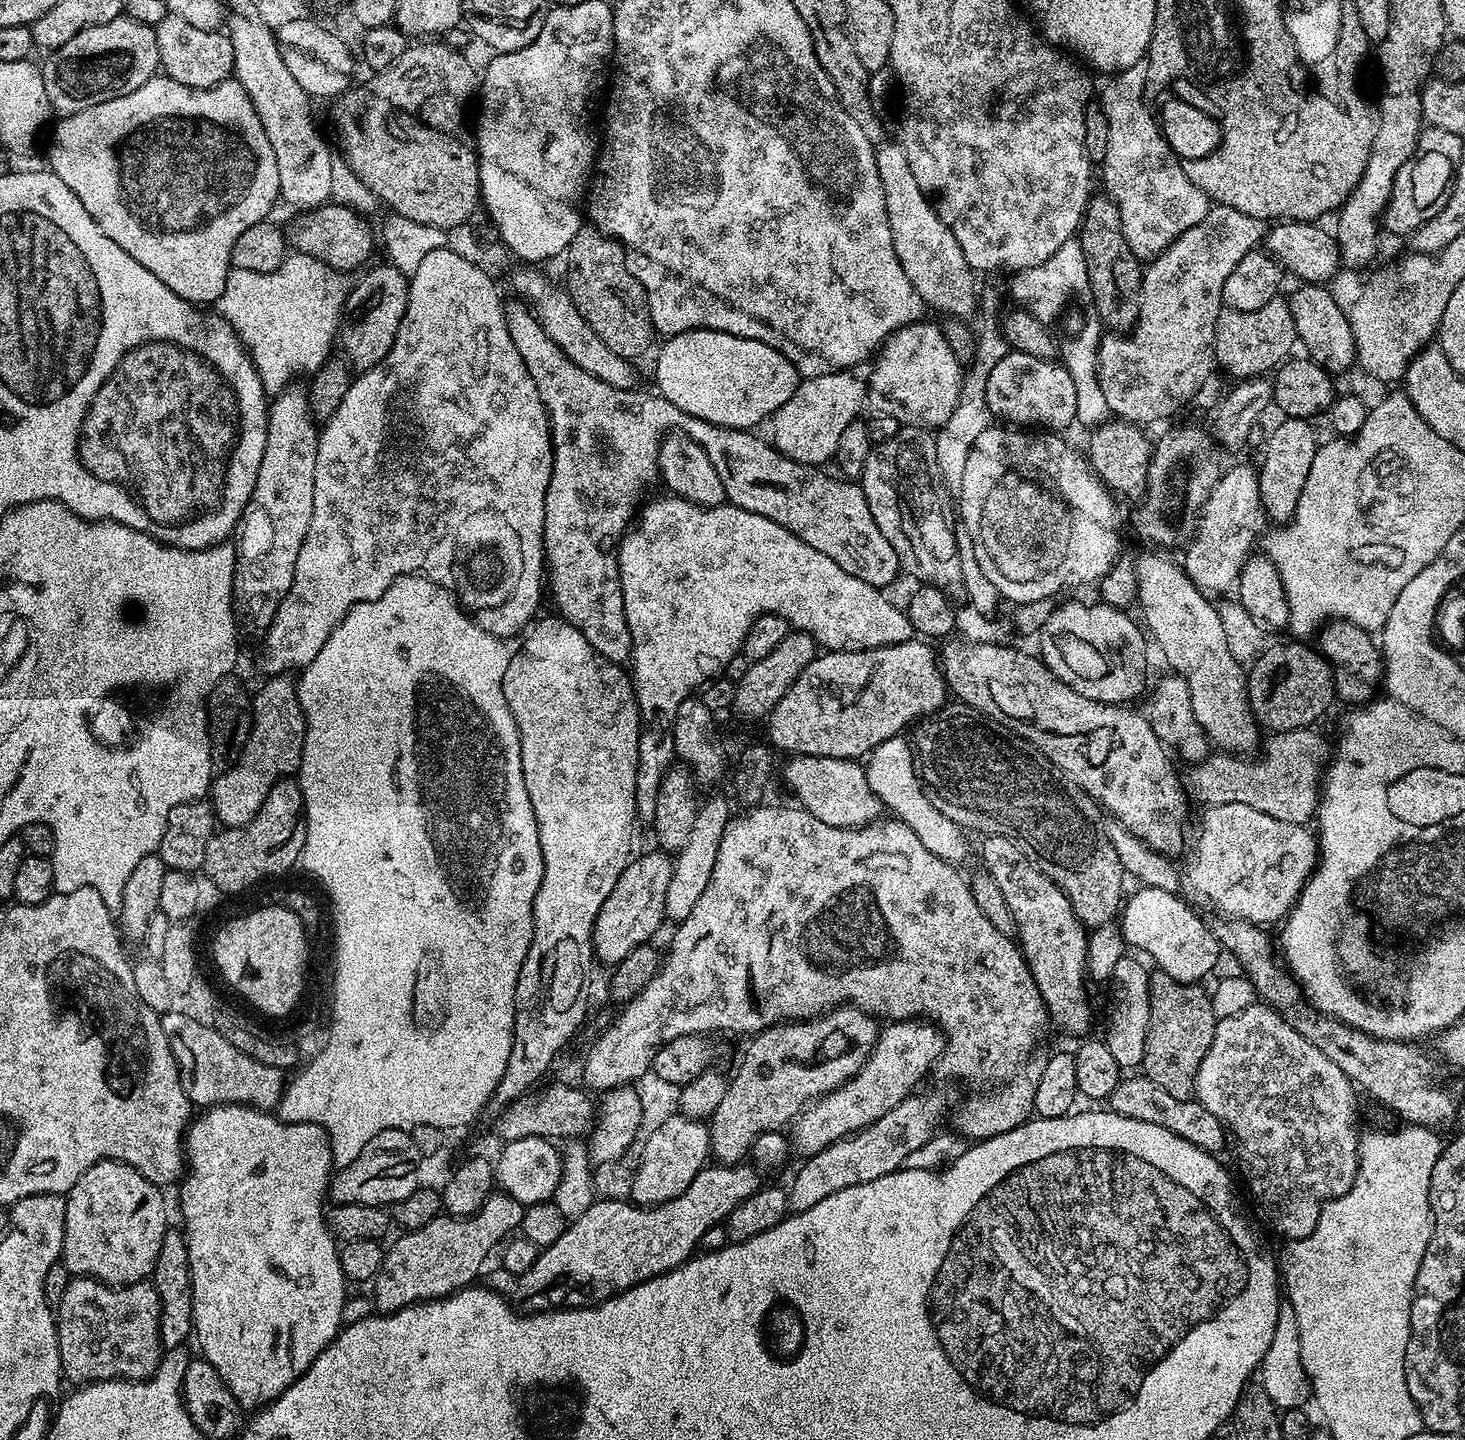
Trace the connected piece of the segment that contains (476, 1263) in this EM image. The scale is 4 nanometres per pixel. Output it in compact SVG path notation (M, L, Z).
M496 1190L473 1216L441 1214L418 1230L404 1232L386 1248L384 1261L374 1281L375 1307L377 1304L380 1307L377 1309L384 1314L397 1312L411 1304L423 1304L425 1300L443 1300L445 1296L469 1287L479 1274L488 1251L523 1225L524 1210L525 1205Z

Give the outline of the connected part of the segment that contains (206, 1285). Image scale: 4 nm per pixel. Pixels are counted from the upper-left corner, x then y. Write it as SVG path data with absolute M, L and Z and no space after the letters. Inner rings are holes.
M218 1104L201 1111L199 1115L189 1123L186 1129L186 1156L190 1161L190 1167L187 1169L186 1175L183 1177L179 1188L181 1187L180 1204L184 1207L184 1225L182 1225L182 1228L186 1233L186 1239L188 1241L188 1261L190 1262L190 1274L192 1275L192 1323L194 1325L194 1336L195 1339L200 1339L200 1348L204 1351L201 1352L203 1359L208 1360L210 1366L214 1366L214 1370L218 1370L218 1374L222 1374L222 1382L226 1382L226 1386L230 1386L230 1394L234 1394L234 1398L240 1403L241 1409L249 1410L248 1408L252 1408L251 1410L259 1410L279 1398L295 1380L303 1376L314 1362L314 1358L318 1358L318 1354L322 1354L322 1350L326 1350L332 1345L332 1341L336 1339L342 1328L342 1306L346 1299L346 1291L344 1292L346 1281L344 1271L340 1265L338 1241L328 1228L326 1205L324 1206L324 1200L326 1204L326 1197L328 1196L330 1177L334 1172L334 1165L332 1163L332 1141L329 1140L326 1129L320 1124L288 1124L285 1120L280 1119L279 1115L273 1114L268 1110L250 1108L247 1104Z

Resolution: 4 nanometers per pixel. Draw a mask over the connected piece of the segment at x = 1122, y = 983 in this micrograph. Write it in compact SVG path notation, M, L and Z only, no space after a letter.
M1125 954L1115 962L1112 976L1108 981L1108 987L1110 987L1109 1024L1106 1028L1106 1034L1104 1034L1104 1041L1110 1049L1110 1054L1117 1059L1121 1069L1124 1070L1137 1069L1143 1063L1146 1030L1149 1026L1150 1016L1150 974L1148 970L1145 970L1140 961L1130 956L1130 954Z

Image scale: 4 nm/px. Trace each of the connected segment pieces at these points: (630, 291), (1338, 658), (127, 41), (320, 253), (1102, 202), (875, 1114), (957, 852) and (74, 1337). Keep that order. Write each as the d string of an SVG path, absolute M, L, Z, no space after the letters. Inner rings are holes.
M582 226L570 242L568 259L568 284L566 291L578 306L578 314L624 360L635 361L652 344L654 329L646 290L630 274L628 253L619 240L605 236L595 226Z
M1333 620L1319 629L1320 644L1318 651L1325 656L1334 669L1336 678L1336 696L1344 699L1351 706L1363 706L1377 695L1376 687L1381 687L1385 679L1384 661L1381 649L1373 633L1349 620Z
M124 14L114 22L83 28L66 46L55 49L49 56L52 57L42 64L46 98L50 98L53 113L61 117L90 110L90 106L138 90L138 86L157 75L160 67L155 27L134 22Z
M329 202L321 204L314 211L305 211L297 220L286 224L286 239L297 253L315 256L324 261L329 268L340 272L352 270L359 264L367 265L372 256L372 247L377 247L378 240L372 237L372 228L352 208L344 204Z
M1107 194L1099 195L1089 199L1078 227L1078 239L1086 258L1090 301L1096 307L1095 315L1109 333L1127 334L1140 313L1142 264L1130 250L1126 234L1122 234L1122 222L1114 202Z
M915 1019L898 1020L887 1025L888 1029L881 1031L876 1037L876 1046L866 1058L866 1062L842 1086L838 1086L832 1092L813 1100L805 1107L795 1119L790 1128L790 1144L793 1149L801 1152L801 1157L807 1158L818 1154L823 1148L830 1147L853 1133L862 1131L876 1120L882 1118L887 1111L894 1109L900 1102L917 1091L916 1083L928 1072L928 1067L933 1067L934 1062L939 1061L940 1052L944 1048L944 1033L939 1028L928 1022L917 1022Z
M903 735L891 736L882 742L867 757L864 769L868 785L872 793L880 799L881 805L888 808L893 817L903 820L918 834L922 846L926 846L932 854L938 854L947 864L963 865L963 860L968 856L968 842L965 829L959 828L950 818L946 818L934 806L930 796L920 783L920 775L916 773L916 764L912 760L911 743Z
M92 1276L69 1279L66 1294L55 1305L54 1315L58 1330L60 1361L64 1367L63 1379L72 1386L96 1384L99 1380L147 1381L161 1367L162 1345L160 1343L160 1296L152 1282L109 1286L101 1284Z

